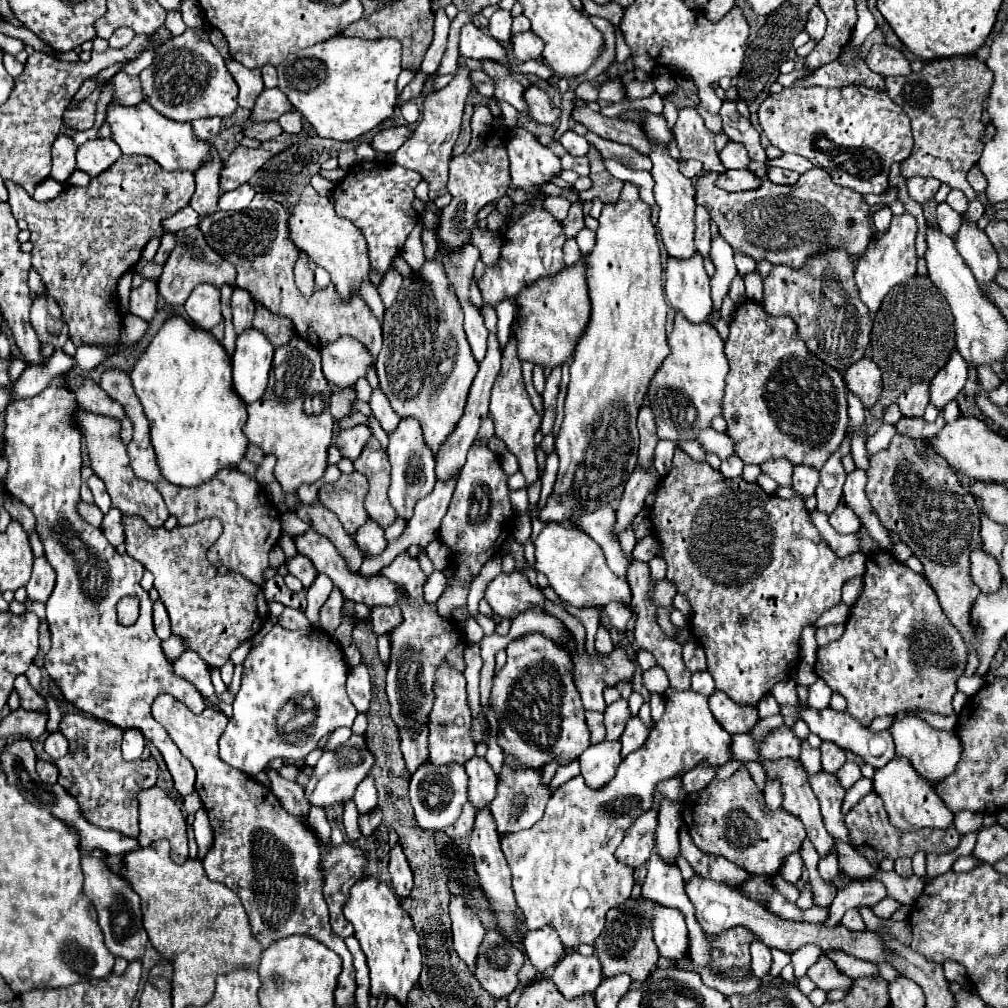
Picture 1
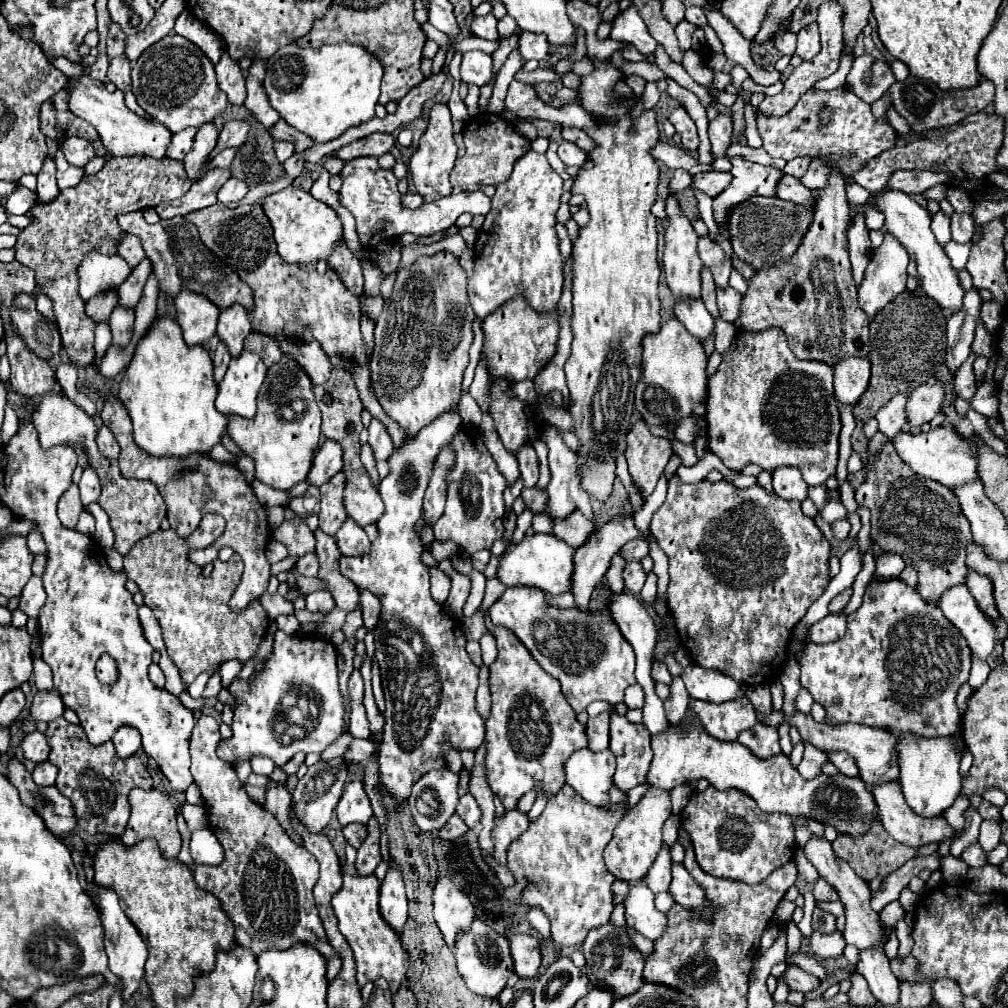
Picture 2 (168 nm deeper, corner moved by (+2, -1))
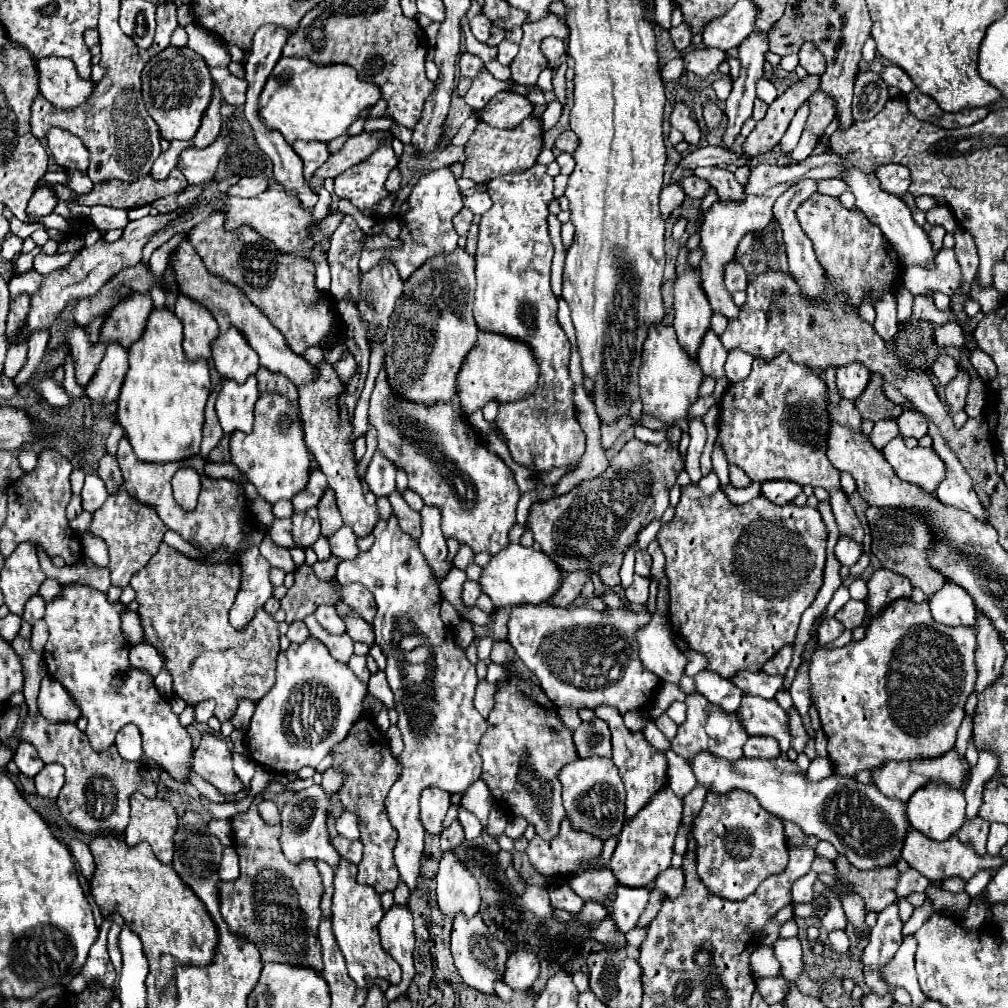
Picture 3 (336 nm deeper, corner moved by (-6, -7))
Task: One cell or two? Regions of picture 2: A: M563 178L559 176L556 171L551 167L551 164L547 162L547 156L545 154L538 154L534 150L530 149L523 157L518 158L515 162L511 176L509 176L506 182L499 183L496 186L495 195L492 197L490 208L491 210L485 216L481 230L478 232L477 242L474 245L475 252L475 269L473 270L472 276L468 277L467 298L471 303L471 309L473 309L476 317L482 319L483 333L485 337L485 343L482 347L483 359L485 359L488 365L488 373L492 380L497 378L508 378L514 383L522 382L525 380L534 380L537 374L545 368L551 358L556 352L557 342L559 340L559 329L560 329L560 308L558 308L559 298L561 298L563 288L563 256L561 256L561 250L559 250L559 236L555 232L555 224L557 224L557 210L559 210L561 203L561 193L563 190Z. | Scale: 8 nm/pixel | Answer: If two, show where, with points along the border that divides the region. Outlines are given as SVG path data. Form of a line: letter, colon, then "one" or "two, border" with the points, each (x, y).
A: two, border (556, 306), (552, 311), (538, 312), (521, 295), (516, 295), (482, 319)

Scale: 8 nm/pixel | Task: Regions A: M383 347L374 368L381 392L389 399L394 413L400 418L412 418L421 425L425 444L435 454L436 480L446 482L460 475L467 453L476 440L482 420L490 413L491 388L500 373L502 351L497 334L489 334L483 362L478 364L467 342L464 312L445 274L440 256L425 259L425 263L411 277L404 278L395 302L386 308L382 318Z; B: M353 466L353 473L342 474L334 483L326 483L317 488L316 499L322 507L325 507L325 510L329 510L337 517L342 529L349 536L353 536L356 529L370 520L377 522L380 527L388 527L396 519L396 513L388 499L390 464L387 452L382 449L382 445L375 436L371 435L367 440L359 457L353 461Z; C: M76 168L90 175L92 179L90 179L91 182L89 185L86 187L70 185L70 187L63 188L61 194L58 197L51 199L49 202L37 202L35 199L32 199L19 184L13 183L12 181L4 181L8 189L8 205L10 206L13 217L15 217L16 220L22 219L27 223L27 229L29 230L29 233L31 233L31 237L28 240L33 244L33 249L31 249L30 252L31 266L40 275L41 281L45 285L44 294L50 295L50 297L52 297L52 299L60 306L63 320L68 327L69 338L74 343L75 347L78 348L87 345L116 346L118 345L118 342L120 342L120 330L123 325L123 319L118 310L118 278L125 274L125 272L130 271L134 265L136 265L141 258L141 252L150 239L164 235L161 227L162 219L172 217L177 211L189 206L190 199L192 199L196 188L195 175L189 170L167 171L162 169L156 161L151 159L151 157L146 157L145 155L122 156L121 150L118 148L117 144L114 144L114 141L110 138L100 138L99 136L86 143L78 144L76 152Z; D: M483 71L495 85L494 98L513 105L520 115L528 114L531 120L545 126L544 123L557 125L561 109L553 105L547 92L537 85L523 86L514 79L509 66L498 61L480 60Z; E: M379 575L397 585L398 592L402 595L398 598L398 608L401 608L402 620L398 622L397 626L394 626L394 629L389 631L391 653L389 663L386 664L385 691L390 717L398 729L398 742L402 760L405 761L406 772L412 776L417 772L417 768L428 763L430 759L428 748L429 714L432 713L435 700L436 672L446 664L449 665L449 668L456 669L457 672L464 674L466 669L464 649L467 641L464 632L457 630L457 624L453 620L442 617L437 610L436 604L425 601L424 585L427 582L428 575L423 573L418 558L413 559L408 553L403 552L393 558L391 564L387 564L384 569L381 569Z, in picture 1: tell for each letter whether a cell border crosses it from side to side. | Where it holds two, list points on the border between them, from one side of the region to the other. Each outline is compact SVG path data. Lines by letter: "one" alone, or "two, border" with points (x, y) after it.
A: two, border (479, 364), (470, 384), (463, 412), (454, 427), (440, 443), (436, 454)
B: two, border (354, 471), (359, 472), (367, 482), (363, 505), (370, 519)
C: two, border (122, 156), (119, 156), (92, 178)
D: two, border (524, 86), (521, 90), (521, 98), (524, 101), (526, 113)
E: one

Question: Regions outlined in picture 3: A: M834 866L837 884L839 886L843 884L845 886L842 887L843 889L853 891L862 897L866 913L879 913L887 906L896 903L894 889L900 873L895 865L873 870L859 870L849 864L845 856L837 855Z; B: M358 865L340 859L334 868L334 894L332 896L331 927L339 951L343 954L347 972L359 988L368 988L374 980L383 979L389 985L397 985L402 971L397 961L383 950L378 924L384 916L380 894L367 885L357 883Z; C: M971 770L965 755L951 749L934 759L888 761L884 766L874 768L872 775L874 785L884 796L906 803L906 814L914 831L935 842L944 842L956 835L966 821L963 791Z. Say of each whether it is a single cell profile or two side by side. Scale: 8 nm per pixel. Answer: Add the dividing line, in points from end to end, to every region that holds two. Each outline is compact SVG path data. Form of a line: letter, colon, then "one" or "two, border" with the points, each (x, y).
A: one
B: one
C: two, border (962, 791), (936, 782), (928, 783), (921, 787), (906, 803)

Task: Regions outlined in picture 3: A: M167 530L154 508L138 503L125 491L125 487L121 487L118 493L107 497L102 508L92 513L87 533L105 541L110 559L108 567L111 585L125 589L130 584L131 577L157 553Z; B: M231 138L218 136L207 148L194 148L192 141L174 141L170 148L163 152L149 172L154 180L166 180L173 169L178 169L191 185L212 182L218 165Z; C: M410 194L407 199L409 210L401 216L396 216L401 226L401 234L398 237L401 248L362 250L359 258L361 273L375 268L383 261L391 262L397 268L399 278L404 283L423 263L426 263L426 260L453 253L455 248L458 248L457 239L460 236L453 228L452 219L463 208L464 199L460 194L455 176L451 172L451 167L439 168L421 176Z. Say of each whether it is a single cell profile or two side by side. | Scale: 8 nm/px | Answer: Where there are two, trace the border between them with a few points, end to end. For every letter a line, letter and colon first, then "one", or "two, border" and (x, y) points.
A: one
B: two, border (191, 145), (178, 156), (176, 168)
C: one

